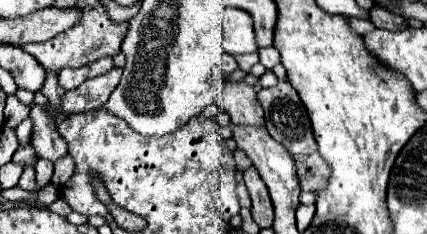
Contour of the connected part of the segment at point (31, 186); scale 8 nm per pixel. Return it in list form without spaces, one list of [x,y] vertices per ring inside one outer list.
[[[25,166],[25,172],[23,172],[23,176],[21,176],[17,186],[27,190],[27,192],[39,192],[41,190],[41,186],[37,186],[37,182],[35,182],[35,172],[33,172],[31,166]]]

